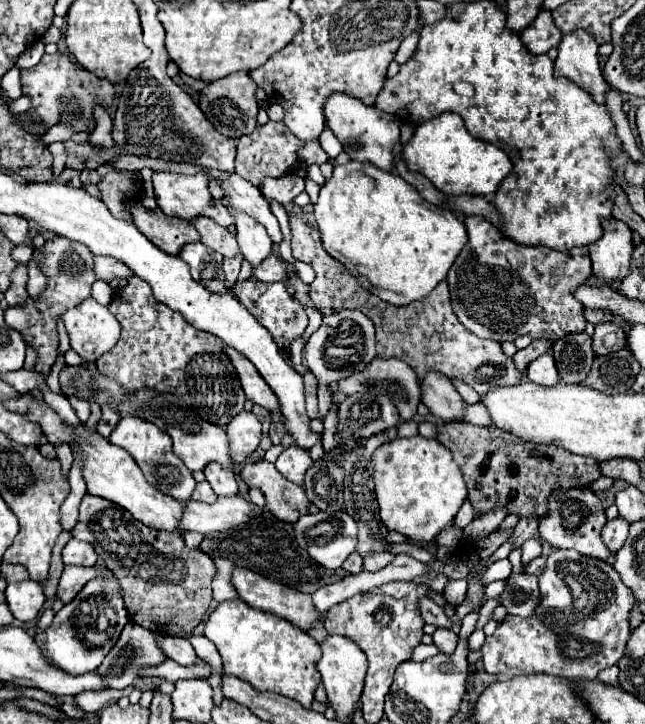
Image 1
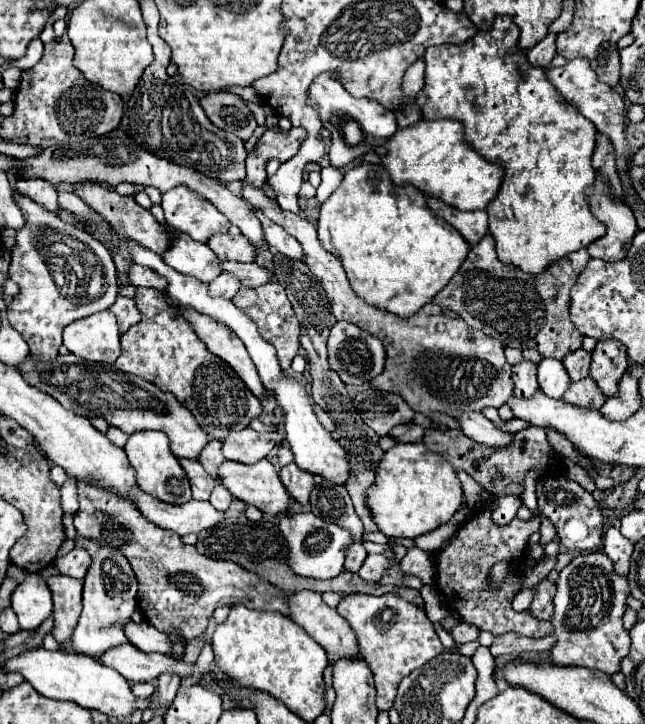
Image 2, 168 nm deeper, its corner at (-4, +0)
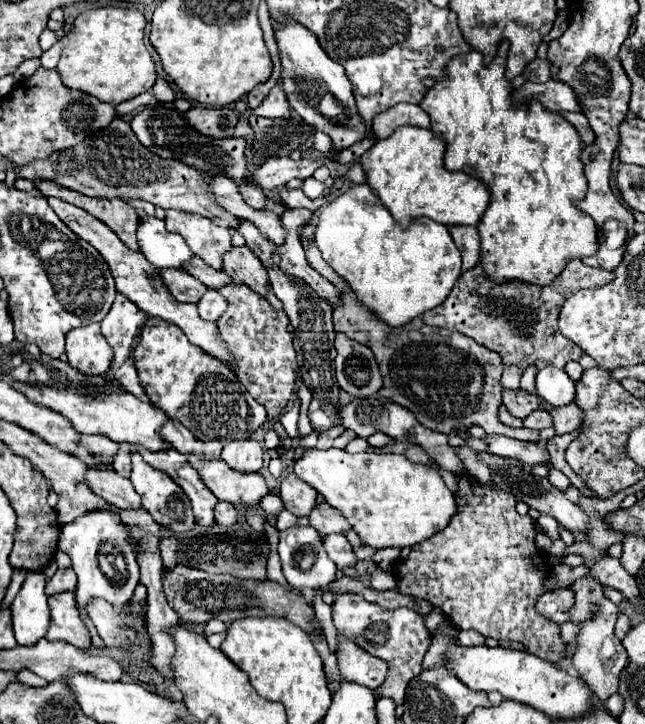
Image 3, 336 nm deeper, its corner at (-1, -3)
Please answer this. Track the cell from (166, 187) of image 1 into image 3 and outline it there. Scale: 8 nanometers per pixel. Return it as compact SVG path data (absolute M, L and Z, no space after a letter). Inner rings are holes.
M167 210L165 224L169 232L177 232L185 238L195 256L203 258L213 268L221 268L223 254L231 250L231 234L227 228L215 226L209 218L181 210Z

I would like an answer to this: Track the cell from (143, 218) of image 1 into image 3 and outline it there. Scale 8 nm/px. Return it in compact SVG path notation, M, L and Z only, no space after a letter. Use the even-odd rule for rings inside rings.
M37 182L35 184L43 196L55 196L61 198L73 206L79 206L87 210L91 216L99 218L105 222L119 238L123 244L127 244L131 250L139 252L137 244L137 226L139 226L139 216L135 208L131 208L125 200L121 198L89 198L79 192L67 190L63 186L57 186L55 182Z

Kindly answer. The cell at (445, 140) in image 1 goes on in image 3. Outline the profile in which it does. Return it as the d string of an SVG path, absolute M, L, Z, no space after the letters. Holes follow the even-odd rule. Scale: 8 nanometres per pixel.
M401 126L389 138L377 140L361 156L359 164L367 174L367 184L403 228L417 216L427 216L441 224L477 224L489 204L489 190L475 176L447 170L443 156L445 140L439 134L429 128Z

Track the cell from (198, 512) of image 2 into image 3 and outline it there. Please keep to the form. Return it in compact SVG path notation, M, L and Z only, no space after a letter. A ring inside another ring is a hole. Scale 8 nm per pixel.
M89 468L85 480L95 494L109 500L109 504L119 510L139 510L143 506L133 484L113 470Z

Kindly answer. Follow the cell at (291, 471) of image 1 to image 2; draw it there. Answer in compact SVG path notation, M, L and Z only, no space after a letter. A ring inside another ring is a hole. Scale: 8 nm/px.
M290 463L282 467L280 481L294 501L298 501L300 505L308 505L310 491L314 489L314 477L310 473L304 473L296 463Z

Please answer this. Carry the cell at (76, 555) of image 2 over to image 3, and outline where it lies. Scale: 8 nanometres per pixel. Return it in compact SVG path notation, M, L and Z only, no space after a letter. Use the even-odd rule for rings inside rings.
M59 568L55 572L53 578L47 580L47 586L45 586L45 592L47 594L57 594L57 592L65 592L65 590L75 590L77 586L77 576L73 572L73 568Z

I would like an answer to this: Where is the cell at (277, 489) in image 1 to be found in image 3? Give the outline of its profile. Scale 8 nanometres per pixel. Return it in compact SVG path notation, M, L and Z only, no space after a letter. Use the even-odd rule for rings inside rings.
M189 456L205 486L219 498L241 506L259 506L261 498L269 494L267 482L259 472L237 472L221 459Z

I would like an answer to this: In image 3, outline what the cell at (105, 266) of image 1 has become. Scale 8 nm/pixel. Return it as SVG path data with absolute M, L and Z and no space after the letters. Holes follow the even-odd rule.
M159 270L159 278L179 302L199 302L207 290L203 282L189 276L185 270Z

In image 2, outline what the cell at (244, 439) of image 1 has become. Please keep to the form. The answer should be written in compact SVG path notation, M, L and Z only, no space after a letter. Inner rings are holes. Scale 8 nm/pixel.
M252 427L242 431L232 431L228 439L224 439L222 453L230 461L254 465L268 455L272 447L278 445L276 433L258 433Z

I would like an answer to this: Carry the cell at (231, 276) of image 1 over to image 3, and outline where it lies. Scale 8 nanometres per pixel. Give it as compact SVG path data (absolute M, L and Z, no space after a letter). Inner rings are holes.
M207 288L207 292L203 294L203 298L199 300L199 316L201 318L205 318L205 320L217 320L223 312L225 312L225 308L227 308L227 300L219 294L219 290L215 290L215 288Z

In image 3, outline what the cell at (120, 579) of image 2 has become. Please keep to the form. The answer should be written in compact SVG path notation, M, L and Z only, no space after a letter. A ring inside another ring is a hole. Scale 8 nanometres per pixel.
M89 512L81 516L79 520L61 526L59 550L63 550L71 558L73 570L79 578L75 596L77 596L83 622L89 618L87 604L91 600L103 598L115 608L127 606L131 602L133 590L139 584L139 566L137 566L133 548L127 542L121 520L117 516L109 512Z

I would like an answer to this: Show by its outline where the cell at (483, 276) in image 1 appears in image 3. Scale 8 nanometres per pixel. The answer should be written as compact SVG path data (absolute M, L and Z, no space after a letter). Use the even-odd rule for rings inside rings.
M573 258L549 286L533 286L527 282L493 282L485 274L483 266L477 264L459 276L445 302L423 314L423 322L471 336L477 344L499 352L503 364L517 364L521 368L527 368L529 364L535 364L537 368L563 368L569 360L579 360L583 350L569 342L557 328L561 304L573 292L601 286L611 278L611 272L585 266L579 258Z

